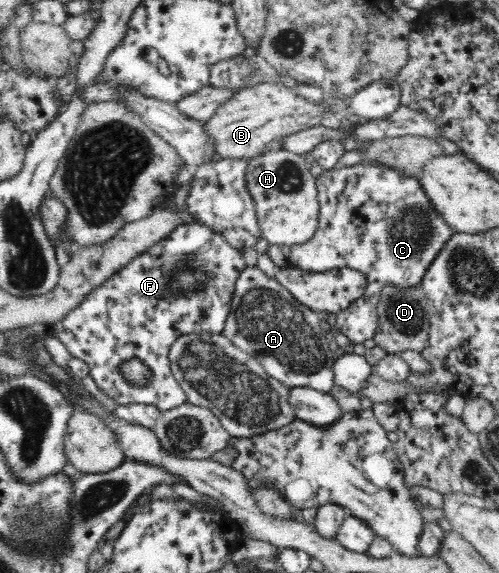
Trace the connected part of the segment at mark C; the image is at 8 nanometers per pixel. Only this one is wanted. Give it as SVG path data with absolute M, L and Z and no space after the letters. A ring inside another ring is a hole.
M363 161L361 164L355 166L345 166L344 168L335 168L333 170L326 170L319 178L316 179L317 182L317 191L318 191L318 200L320 203L320 215L318 228L315 232L315 235L305 244L297 244L291 246L291 252L287 258L287 263L295 268L303 269L307 272L325 272L332 269L338 268L352 268L362 272L367 279L367 286L363 297L355 300L345 311L337 314L339 317L336 320L336 324L340 329L340 341L349 341L351 343L357 344L371 344L375 333L377 332L378 327L378 316L377 316L377 304L381 300L381 289L383 285L393 284L399 289L404 289L410 287L411 285L419 285L422 281L423 275L427 270L427 267L432 263L432 260L439 254L439 250L445 246L445 242L449 240L451 234L451 228L441 220L441 216L437 216L435 208L431 208L429 204L429 198L425 195L425 191L421 188L421 182L419 177L407 176L397 170L387 168L387 166L373 165L368 161Z

